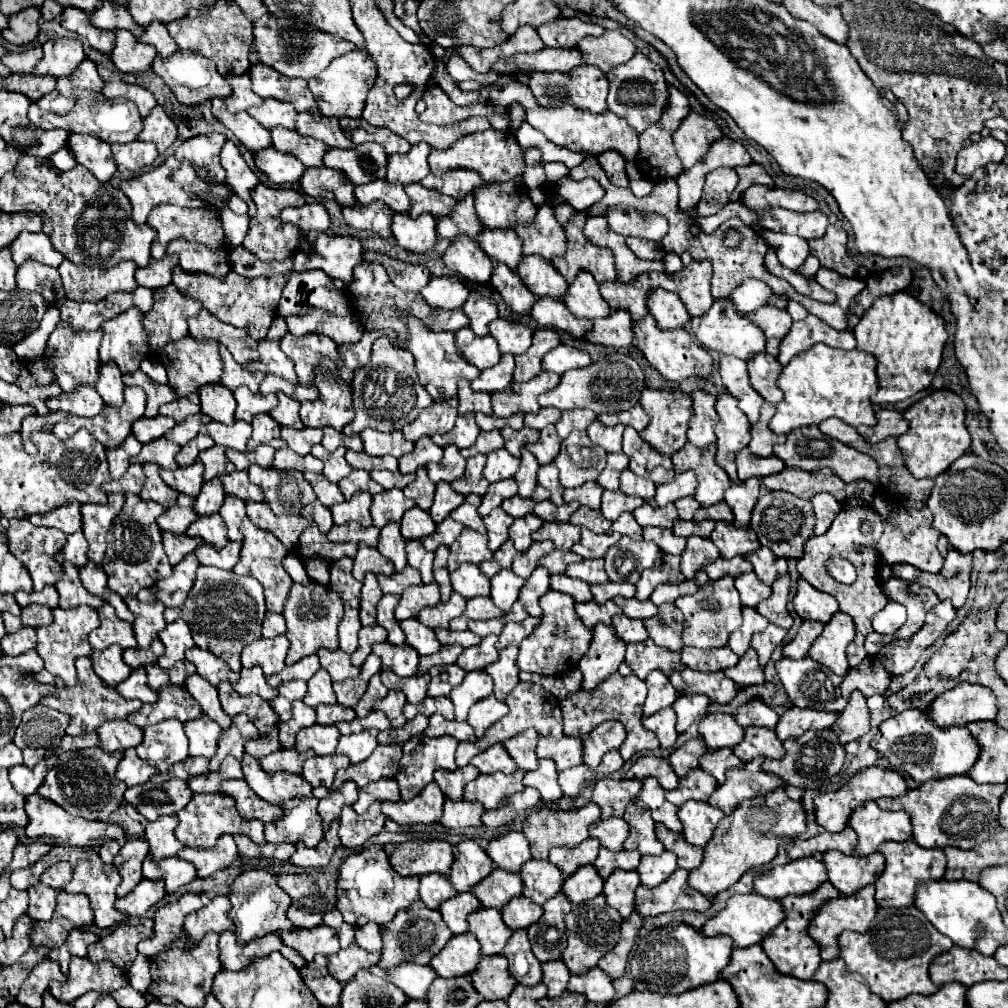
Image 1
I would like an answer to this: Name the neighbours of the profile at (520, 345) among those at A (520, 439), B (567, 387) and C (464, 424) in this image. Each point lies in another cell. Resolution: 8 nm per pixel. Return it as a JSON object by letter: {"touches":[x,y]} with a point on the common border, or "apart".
{"A":"apart","B":"apart","C":"apart"}

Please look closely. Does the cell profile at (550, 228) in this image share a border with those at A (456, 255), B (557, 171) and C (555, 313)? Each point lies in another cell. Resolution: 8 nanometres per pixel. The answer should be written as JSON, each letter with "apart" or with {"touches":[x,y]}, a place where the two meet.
{"A":"apart","B":"apart","C":"apart"}

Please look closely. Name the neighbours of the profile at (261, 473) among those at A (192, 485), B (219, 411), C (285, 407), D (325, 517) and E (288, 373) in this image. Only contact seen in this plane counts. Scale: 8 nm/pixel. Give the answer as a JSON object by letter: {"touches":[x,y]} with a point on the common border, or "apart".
{"A":"apart","B":"apart","C":"apart","D":{"touches":[306,505]},"E":"apart"}

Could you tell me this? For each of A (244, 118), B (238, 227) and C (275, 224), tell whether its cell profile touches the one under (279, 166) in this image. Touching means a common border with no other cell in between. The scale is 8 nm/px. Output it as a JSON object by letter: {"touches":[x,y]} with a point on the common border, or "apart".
{"A":{"touches":[262,149]},"B":"apart","C":{"touches":[274,185]}}

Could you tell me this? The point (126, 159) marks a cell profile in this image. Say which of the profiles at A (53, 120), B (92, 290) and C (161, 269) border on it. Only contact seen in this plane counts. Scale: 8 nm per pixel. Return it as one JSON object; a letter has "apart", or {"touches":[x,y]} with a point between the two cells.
{"A":{"touches":[124,143]},"B":"apart","C":"apart"}

